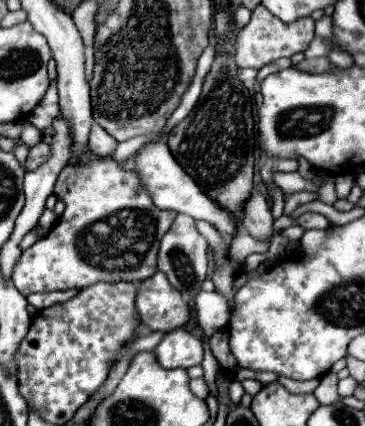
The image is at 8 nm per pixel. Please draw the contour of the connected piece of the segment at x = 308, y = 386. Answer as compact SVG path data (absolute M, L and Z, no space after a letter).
M278 378L278 382L280 382L288 392L294 392L294 394L308 394L308 392L314 392L316 386L320 384L320 380L298 382L298 380L290 380L290 378Z

